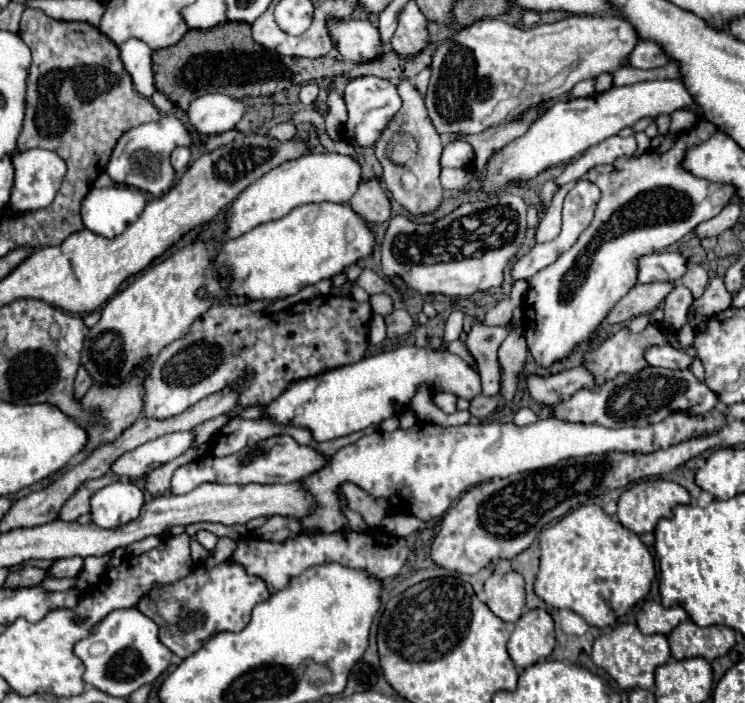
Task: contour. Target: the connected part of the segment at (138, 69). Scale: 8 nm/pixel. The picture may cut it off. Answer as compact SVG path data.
M128 39L120 45L120 57L126 71L132 75L136 91L144 97L152 97L156 91L152 75L152 49L140 39Z

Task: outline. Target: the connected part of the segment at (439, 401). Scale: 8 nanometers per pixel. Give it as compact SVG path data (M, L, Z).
M436 393L436 395L432 397L432 401L434 401L444 413L454 413L454 411L456 411L456 395Z

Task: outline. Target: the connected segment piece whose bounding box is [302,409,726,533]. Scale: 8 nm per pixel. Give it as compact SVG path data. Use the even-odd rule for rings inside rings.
M714 409L704 417L672 413L662 423L648 425L644 429L606 429L602 425L566 423L550 417L544 421L536 421L528 427L516 427L514 423L466 423L456 427L438 427L420 421L406 431L376 431L372 435L364 435L352 445L342 447L330 459L328 467L322 467L304 481L304 487L308 487L316 497L318 509L310 517L302 519L302 525L306 529L322 529L324 533L348 529L348 519L344 519L338 499L338 487L344 481L352 481L374 497L384 497L390 503L390 511L394 513L402 511L418 517L420 521L430 521L440 519L468 487L482 481L494 477L508 477L522 471L534 471L570 457L604 455L610 451L658 451L690 437L698 437L706 431L716 431L724 423L724 415Z

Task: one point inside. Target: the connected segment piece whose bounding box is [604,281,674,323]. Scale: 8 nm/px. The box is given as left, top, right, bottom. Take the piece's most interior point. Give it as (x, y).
(643, 299)

